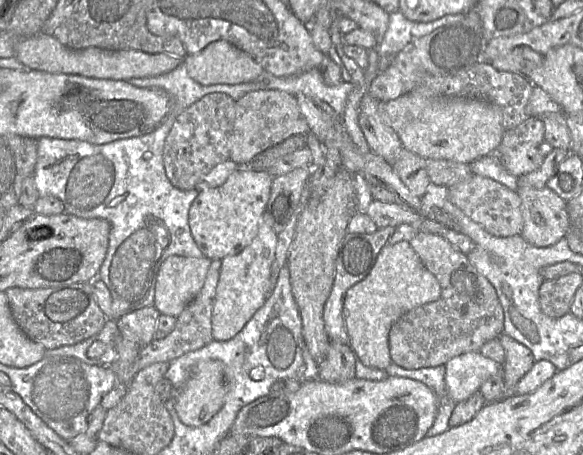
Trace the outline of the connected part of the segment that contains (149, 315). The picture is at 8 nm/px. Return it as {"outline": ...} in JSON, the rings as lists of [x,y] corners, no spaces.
{"outline":[[[154,305],[132,311],[117,320],[119,334],[142,347],[146,346],[154,340],[160,314]]]}

